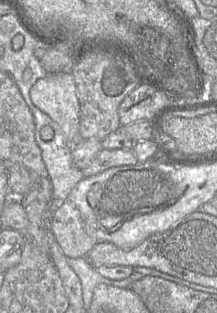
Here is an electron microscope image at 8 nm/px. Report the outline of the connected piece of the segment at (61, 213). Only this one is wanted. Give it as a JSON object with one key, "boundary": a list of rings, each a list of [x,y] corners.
{"boundary":[[[68,200],[61,202],[51,214],[49,229],[62,253],[69,258],[87,257],[97,243],[87,233],[78,208]]]}

